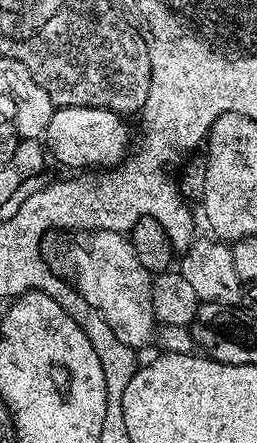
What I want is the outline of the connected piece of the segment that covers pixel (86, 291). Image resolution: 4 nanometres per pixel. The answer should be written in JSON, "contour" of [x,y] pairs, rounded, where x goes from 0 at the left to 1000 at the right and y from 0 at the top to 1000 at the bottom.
{"contour":[[[362,519],[296,537],[307,537],[296,546],[218,569],[210,598],[257,621],[272,643],[307,657],[342,693],[374,700],[416,725],[424,740],[440,740],[471,777],[553,786],[611,754],[591,612],[572,609],[549,587],[533,587],[533,569],[494,528]]]}

